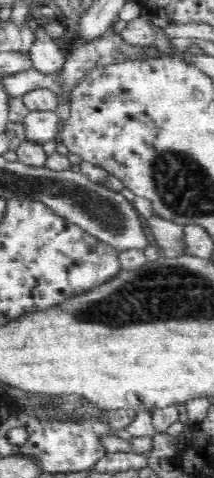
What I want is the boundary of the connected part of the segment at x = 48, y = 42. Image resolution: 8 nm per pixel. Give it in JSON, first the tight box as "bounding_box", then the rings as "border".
{"bounding_box":[28,22,66,77],"border":[[[43,22],[36,28],[34,36],[36,39],[32,49],[28,52],[32,60],[32,67],[45,75],[56,77],[66,63],[66,58],[59,49],[60,43],[46,31]]]}

